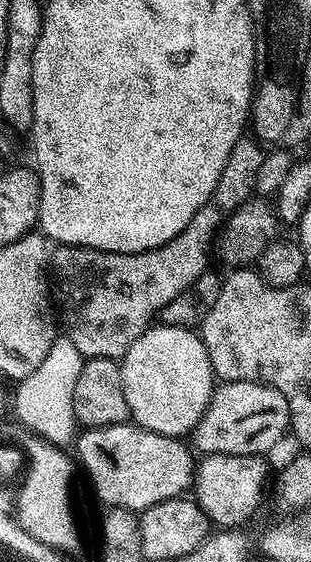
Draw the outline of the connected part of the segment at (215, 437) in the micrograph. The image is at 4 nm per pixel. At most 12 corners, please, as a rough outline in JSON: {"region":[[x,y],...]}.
{"region":[[259,381],[214,388],[193,428],[201,455],[260,457],[289,404]]}

